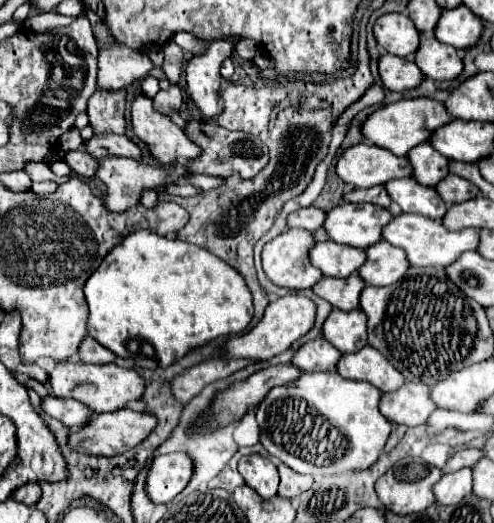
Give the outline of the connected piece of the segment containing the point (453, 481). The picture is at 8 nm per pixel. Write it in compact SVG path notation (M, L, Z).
M461 469L455 473L445 473L435 485L433 495L439 505L459 503L471 493L471 469Z

